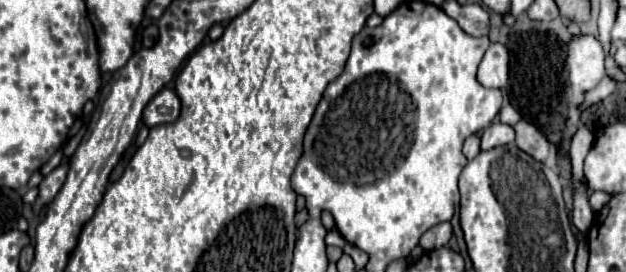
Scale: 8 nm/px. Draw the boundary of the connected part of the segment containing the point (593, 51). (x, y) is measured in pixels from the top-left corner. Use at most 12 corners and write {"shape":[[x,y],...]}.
{"shape":[[594,35],[568,41],[574,103],[604,77],[604,47]]}

